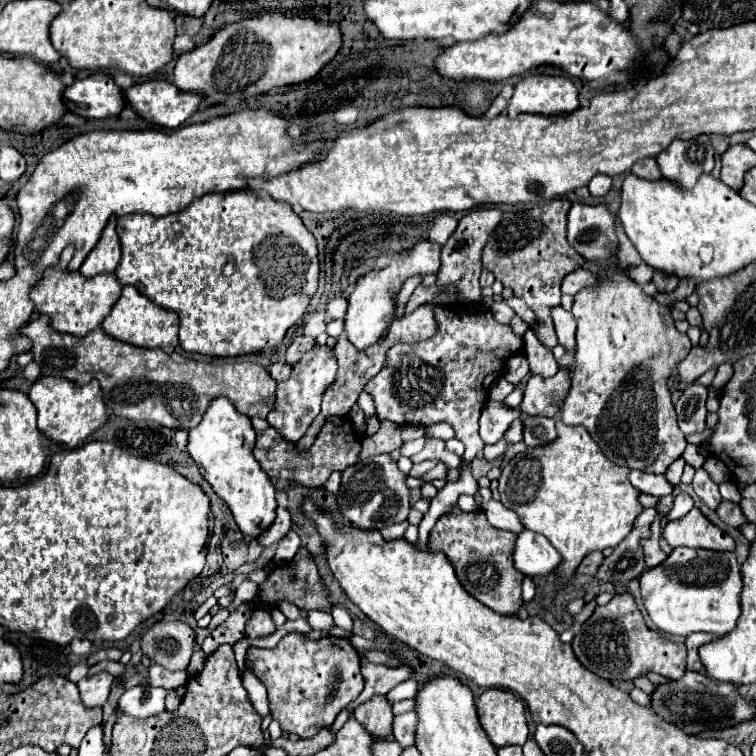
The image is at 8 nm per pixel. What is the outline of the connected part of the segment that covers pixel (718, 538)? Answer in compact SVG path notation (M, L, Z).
M697 507L685 517L669 521L663 533L671 547L701 547L715 551L735 551L735 541L717 525L713 525Z

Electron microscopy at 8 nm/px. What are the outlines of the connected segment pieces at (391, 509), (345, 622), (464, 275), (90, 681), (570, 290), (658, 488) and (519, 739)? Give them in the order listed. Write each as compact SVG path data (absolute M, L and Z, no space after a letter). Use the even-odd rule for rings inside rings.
M375 455L365 461L359 461L343 471L337 505L341 517L351 527L363 531L373 531L373 529L381 531L383 527L401 523L407 519L411 509L409 489L405 487L405 475L397 469L397 463L393 463L389 455Z
M335 607L333 613L331 613L331 617L333 617L333 623L339 625L339 627L343 627L343 629L351 629L353 627L353 621L351 621L349 613L343 607Z
M479 209L471 211L459 221L459 227L449 237L449 241L441 249L441 269L437 277L439 287L455 285L459 291L459 303L457 305L475 305L481 301L481 287L479 287L479 275L481 275L481 251L495 227L499 225L503 213L499 209Z
M97 673L97 675L77 681L83 703L87 707L103 707L109 697L111 683L113 683L113 675L109 675L109 673Z
M579 269L579 271L573 271L571 275L567 275L563 279L563 285L561 285L561 291L565 295L575 295L577 291L581 291L583 287L591 287L597 283L597 277L587 271L587 269Z
M631 471L629 473L629 483L647 495L655 495L655 497L665 497L669 493L673 493L671 483L665 479L665 475L647 475L643 471Z
M489 689L479 697L477 713L495 747L523 745L527 741L525 707L517 695L503 689Z

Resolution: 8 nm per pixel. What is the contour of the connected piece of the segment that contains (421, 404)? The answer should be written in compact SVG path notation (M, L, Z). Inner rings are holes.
M437 307L435 321L437 321L435 337L419 343L395 343L387 351L383 369L365 387L365 391L373 397L375 415L379 421L391 421L401 427L403 425L429 427L433 423L445 421L455 429L457 433L455 437L465 445L463 461L467 465L461 473L461 479L457 483L447 483L437 493L437 497L433 497L429 511L419 523L419 541L415 545L419 547L419 551L427 551L429 531L433 529L437 517L443 515L447 507L453 507L461 493L467 495L477 493L477 481L471 475L469 463L485 447L483 439L479 437L479 415L483 405L487 403L493 381L503 373L510 354L523 347L529 359L531 375L549 377L547 367L543 369L543 361L547 361L543 357L543 345L539 343L535 333L529 331L523 337L516 335L508 325L495 321L487 307L473 307L473 309Z

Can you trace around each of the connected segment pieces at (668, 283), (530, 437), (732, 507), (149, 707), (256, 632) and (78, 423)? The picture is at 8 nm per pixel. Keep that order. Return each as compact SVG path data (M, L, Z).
M655 273L653 275L653 283L655 283L659 293L671 293L677 287L679 279L671 279L671 275L659 275L659 273Z
M523 415L523 441L529 447L543 447L551 441L557 439L557 431L555 431L555 419L547 419L547 417L527 417Z
M723 501L723 503L719 505L717 515L719 515L719 519L721 519L723 523L727 523L727 525L731 525L731 527L735 527L735 529L739 529L741 525L747 523L741 507L735 505L735 503L729 503L729 501Z
M145 685L131 687L123 693L119 701L119 711L137 719L151 717L165 709L165 695L167 691L161 687L145 687Z
M253 611L251 619L247 621L247 627L245 627L245 635L247 637L267 637L275 631L275 623L271 619L271 614L269 611Z
M41 377L31 385L27 395L37 407L37 429L49 439L67 447L77 447L87 435L91 435L107 421L107 409L103 403L101 387L99 383L95 383L95 379L83 387L75 387L65 379Z

